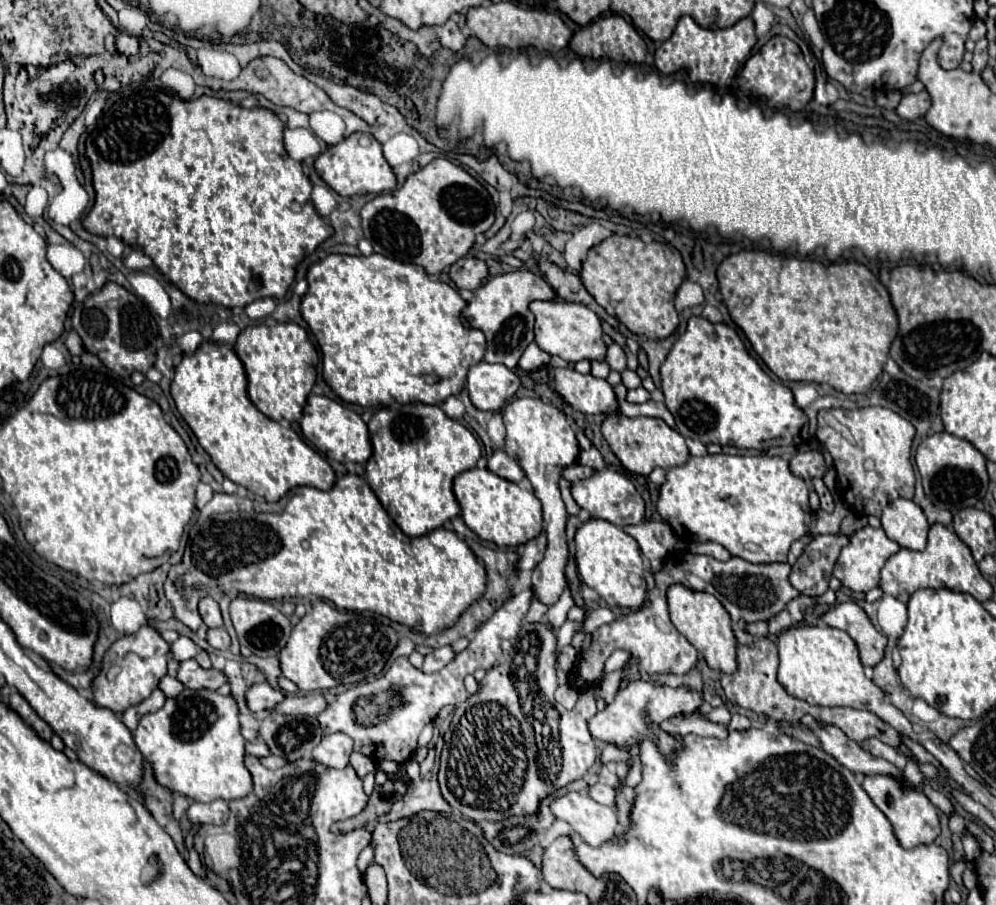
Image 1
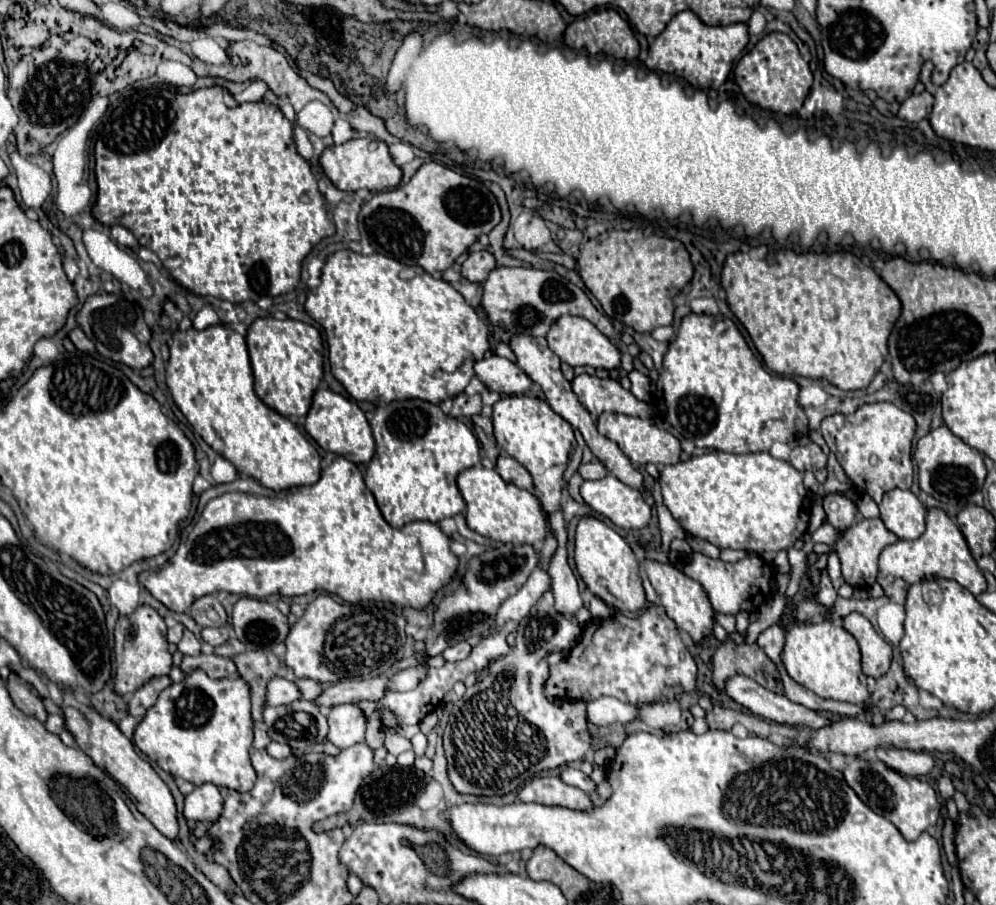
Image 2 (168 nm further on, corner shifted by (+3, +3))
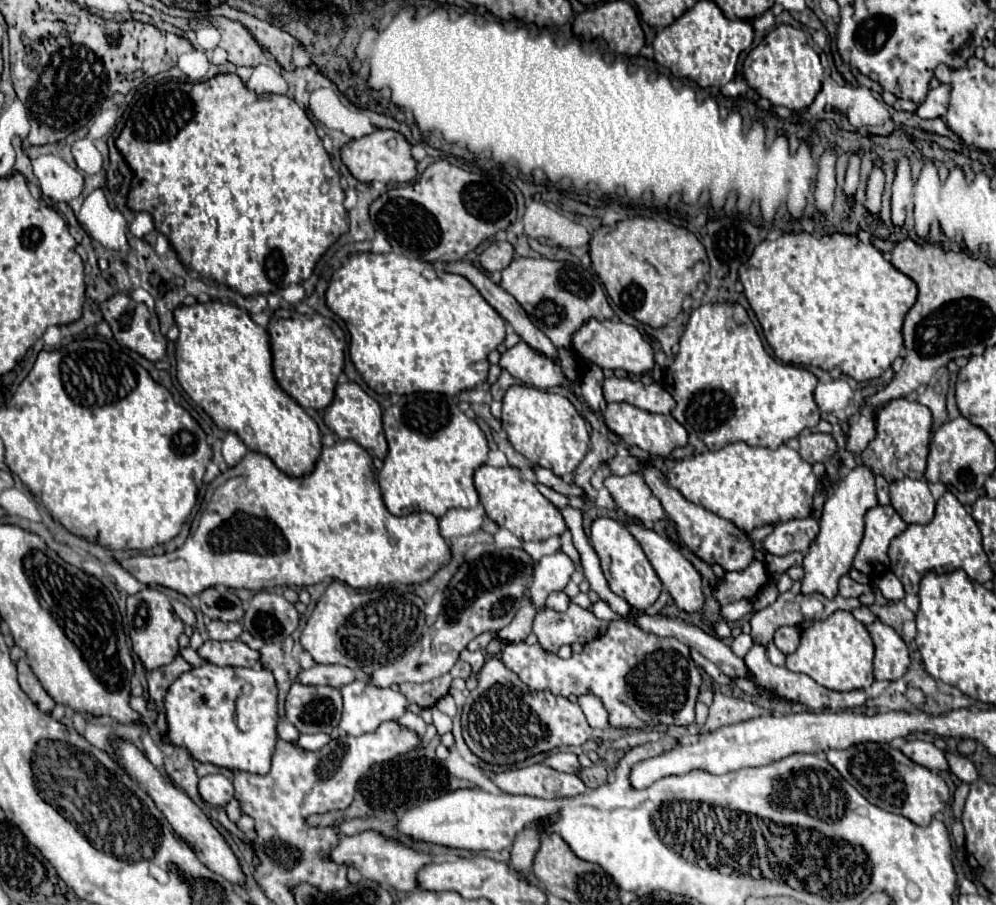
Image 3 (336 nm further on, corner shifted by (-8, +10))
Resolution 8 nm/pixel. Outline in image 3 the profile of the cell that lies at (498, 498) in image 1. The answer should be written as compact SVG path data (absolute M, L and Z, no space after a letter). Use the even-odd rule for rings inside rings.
M481 465L475 471L475 489L479 493L487 517L499 527L509 529L515 537L523 541L543 541L547 537L561 535L567 529L559 509L539 493L537 485L529 481L521 473L521 469Z

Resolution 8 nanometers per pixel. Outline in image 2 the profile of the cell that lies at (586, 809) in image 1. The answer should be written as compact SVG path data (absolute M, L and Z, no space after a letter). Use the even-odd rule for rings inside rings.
M536 776L528 780L522 788L518 788L518 800L522 802L538 802L546 806L566 806L574 810L592 808L592 802L586 792L580 788L562 784L556 776Z

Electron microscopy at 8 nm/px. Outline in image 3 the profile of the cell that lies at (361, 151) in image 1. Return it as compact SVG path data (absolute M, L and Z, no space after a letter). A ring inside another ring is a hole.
M375 129L371 135L361 139L353 139L341 147L341 159L347 165L349 173L363 183L383 181L383 183L407 183L413 181L417 175L415 159L411 157L411 145L407 139L397 131Z

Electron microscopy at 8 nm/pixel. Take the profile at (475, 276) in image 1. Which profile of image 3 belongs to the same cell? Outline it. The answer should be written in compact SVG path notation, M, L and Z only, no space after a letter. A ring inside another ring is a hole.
M493 241L493 243L481 253L479 261L481 261L481 267L483 267L485 271L493 273L493 271L503 271L503 269L511 263L513 255L515 255L515 253L513 253L511 243L507 243L507 241Z

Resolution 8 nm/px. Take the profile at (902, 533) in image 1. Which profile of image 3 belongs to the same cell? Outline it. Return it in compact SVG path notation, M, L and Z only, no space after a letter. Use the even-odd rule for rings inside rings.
M903 477L891 483L891 505L905 523L927 525L935 515L935 499L925 481Z

